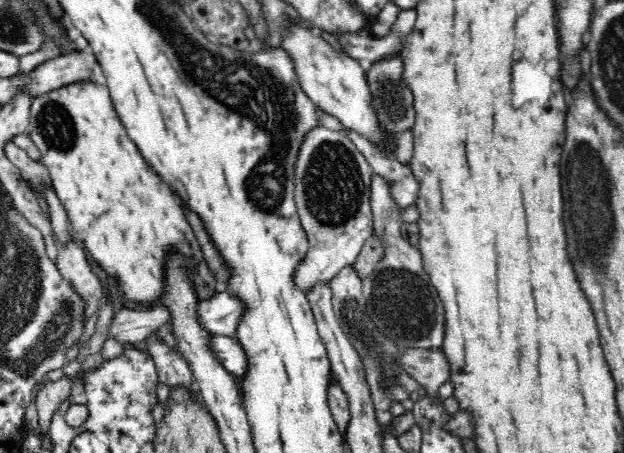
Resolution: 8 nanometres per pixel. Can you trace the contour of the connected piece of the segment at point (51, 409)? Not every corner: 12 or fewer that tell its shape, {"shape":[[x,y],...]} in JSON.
{"shape":[[62,378],[35,400],[39,428],[46,435],[53,414],[70,396],[72,380]]}

